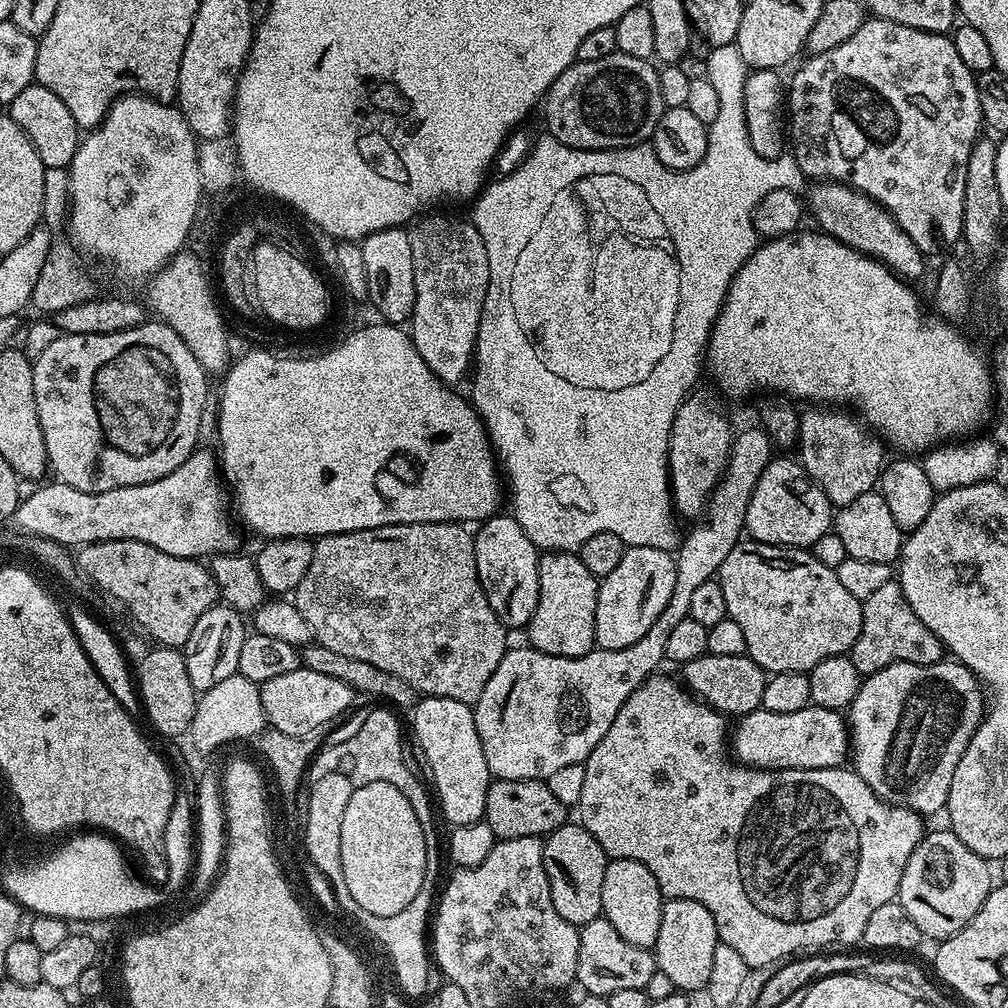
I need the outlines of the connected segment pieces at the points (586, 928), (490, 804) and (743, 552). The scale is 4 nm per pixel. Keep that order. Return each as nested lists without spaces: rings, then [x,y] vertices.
[[[603,914],[595,916],[590,922],[579,925],[578,970],[575,983],[581,984],[590,996],[607,997],[618,990],[647,989],[650,978],[657,972],[656,957],[653,949],[633,946],[626,942]]]
[[[493,779],[486,794],[486,810],[483,823],[494,830],[497,840],[510,838],[547,838],[556,828],[561,828],[569,819],[569,809],[564,807],[554,794],[550,794],[543,780],[498,780]]]
[[[751,538],[740,543],[726,554],[718,573],[722,595],[726,597],[728,619],[738,622],[746,634],[746,655],[765,673],[806,672],[818,666],[822,658],[851,653],[854,642],[862,630],[863,603],[854,598],[838,582],[836,569],[822,566],[807,548],[783,548],[777,544],[763,544]]]

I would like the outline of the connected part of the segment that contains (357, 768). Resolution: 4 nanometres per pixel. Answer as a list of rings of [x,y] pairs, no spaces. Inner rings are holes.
[[[376,706],[376,709],[361,722],[360,729],[353,736],[346,737],[341,744],[330,745],[329,743],[321,747],[310,765],[310,772],[313,777],[322,774],[342,774],[348,776],[354,786],[370,782],[390,782],[390,786],[398,786],[398,790],[406,794],[410,806],[414,806],[414,814],[418,814],[422,834],[426,838],[426,874],[428,880],[432,880],[432,872],[439,876],[442,872],[440,863],[442,840],[436,837],[437,817],[434,815],[434,804],[430,799],[429,789],[426,784],[426,789],[424,789],[423,782],[412,773],[411,766],[404,761],[404,740],[400,737],[400,724],[396,721],[395,714],[397,715],[395,711],[387,707]],[[428,796],[430,801],[428,801]],[[432,812],[434,817],[432,817]]]

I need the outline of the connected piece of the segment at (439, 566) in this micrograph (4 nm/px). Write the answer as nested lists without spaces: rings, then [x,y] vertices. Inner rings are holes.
[[[426,522],[425,524],[387,524],[366,530],[343,532],[333,536],[321,536],[312,545],[314,558],[310,558],[310,566],[306,569],[306,578],[298,582],[294,593],[294,603],[302,617],[309,623],[315,636],[315,643],[334,650],[337,654],[346,654],[346,658],[358,658],[358,662],[370,662],[370,666],[378,666],[378,670],[386,670],[386,674],[394,674],[402,678],[417,693],[424,696],[441,696],[454,698],[463,704],[475,705],[482,698],[482,690],[486,690],[486,682],[490,682],[490,674],[498,670],[504,653],[510,647],[509,633],[504,624],[494,614],[486,594],[482,590],[482,582],[478,578],[478,566],[474,562],[474,536],[463,524],[447,524],[446,522]]]

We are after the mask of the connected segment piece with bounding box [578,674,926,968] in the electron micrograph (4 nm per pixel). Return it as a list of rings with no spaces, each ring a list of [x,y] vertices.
[[[653,674],[641,682],[638,690],[626,698],[622,710],[614,714],[614,722],[610,722],[610,730],[602,734],[602,742],[594,746],[583,766],[586,770],[586,782],[582,786],[582,798],[578,805],[579,823],[602,846],[602,850],[613,860],[633,860],[642,862],[650,874],[658,882],[660,892],[669,900],[674,898],[690,898],[694,902],[702,902],[710,914],[714,914],[714,926],[720,935],[720,943],[731,946],[742,957],[749,968],[776,964],[787,961],[797,954],[809,950],[824,950],[827,944],[852,944],[863,941],[866,921],[878,910],[878,906],[886,906],[897,899],[902,870],[906,870],[906,862],[910,862],[910,854],[918,846],[918,842],[926,834],[925,817],[919,812],[903,808],[897,804],[888,804],[862,782],[862,778],[854,770],[847,767],[839,768],[750,768],[737,762],[730,755],[726,737],[730,732],[730,724],[723,712],[716,712],[697,700],[679,679],[671,680],[668,676]]]

